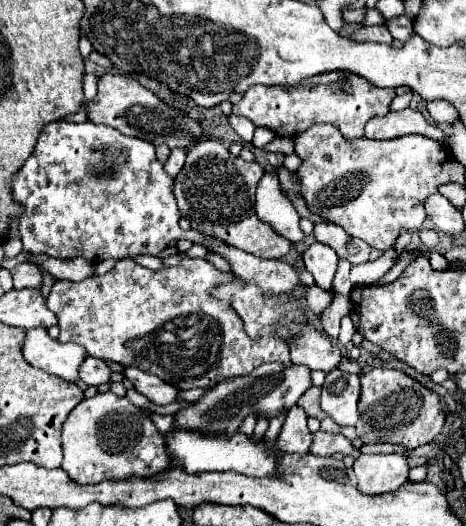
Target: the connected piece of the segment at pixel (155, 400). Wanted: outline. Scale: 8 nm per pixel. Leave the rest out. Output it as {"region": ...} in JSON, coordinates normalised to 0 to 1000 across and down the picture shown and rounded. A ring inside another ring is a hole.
{"region":[[[294,698],[268,702],[268,717],[290,732],[290,740],[311,751],[328,770],[363,770],[384,755],[384,740],[345,724],[341,717],[298,705]]]}

